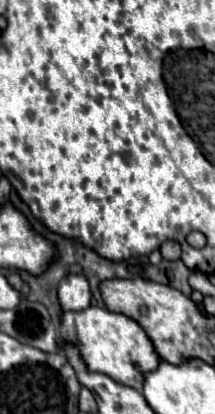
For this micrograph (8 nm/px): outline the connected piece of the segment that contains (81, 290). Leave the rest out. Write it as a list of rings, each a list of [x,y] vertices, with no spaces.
[[[67,274],[57,288],[63,310],[85,310],[91,304],[91,286],[83,274]]]

